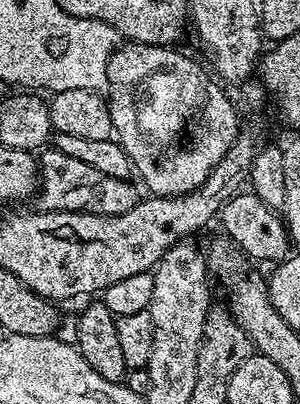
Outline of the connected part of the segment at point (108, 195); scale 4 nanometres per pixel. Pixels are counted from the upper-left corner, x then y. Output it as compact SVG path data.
M48 147L38 157L38 198L39 208L44 211L66 213L97 213L103 217L122 215L136 206L138 194L131 180L123 177L102 175L90 163L74 159L62 150Z

